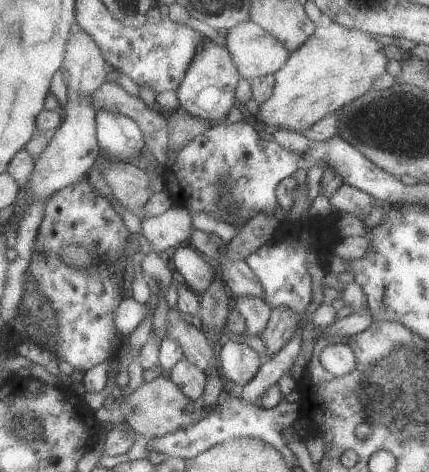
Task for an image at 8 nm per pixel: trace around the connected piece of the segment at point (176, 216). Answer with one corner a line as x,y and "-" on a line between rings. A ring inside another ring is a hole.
177,204
158,216
152,210
143,217
142,232
149,239
153,250
168,256
185,241
191,241
191,233
196,229
192,216
187,207

